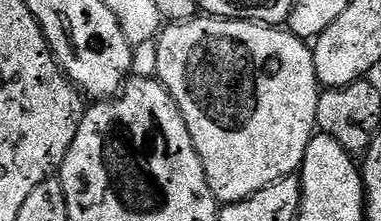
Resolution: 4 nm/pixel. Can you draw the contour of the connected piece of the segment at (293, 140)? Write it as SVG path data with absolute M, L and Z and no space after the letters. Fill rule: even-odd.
M195 16L188 22L176 22L167 25L156 39L158 46L158 71L156 77L174 98L174 103L184 116L184 124L188 124L188 132L192 136L192 144L204 164L204 172L208 180L208 188L212 188L214 197L219 203L239 202L260 188L268 188L268 184L276 184L276 180L289 178L295 172L301 171L302 161L308 152L308 144L314 139L318 117L318 96L320 83L314 67L313 49L303 39L290 33L289 29L277 26L264 26L260 22L239 22L233 18L216 18L213 16Z

